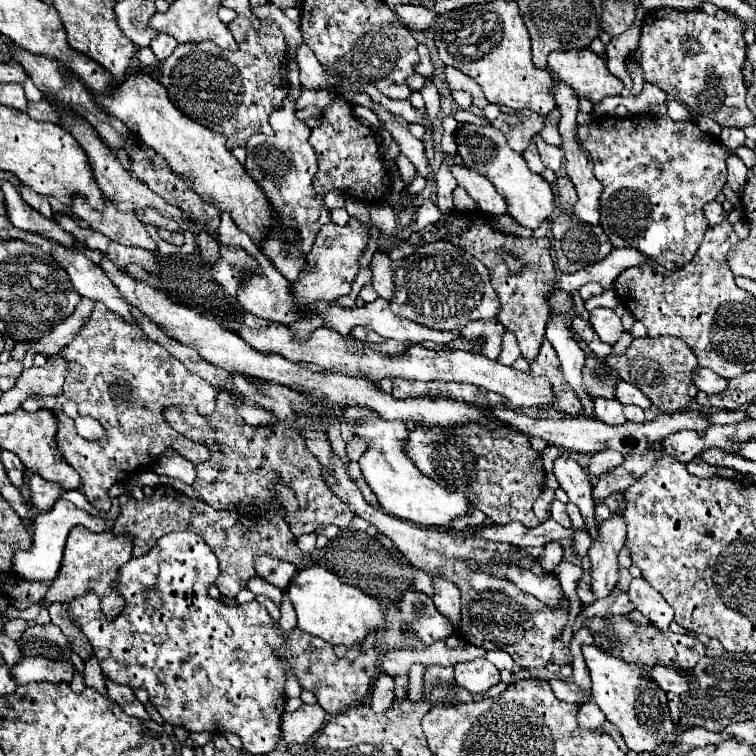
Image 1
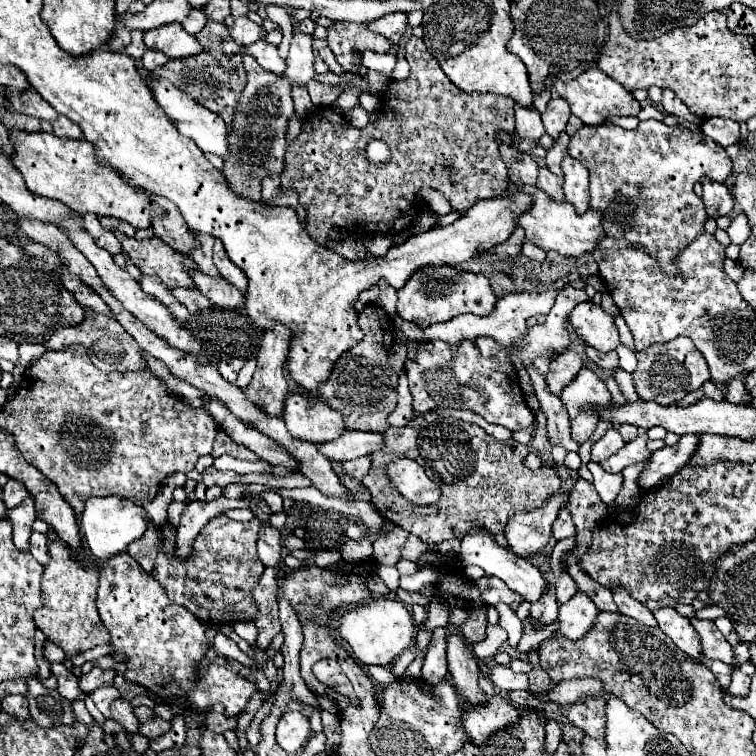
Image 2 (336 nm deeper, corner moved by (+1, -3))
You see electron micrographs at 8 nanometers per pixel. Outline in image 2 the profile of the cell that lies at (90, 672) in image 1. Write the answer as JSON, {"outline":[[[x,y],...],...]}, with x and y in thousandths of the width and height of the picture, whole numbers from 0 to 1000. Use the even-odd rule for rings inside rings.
{"outline":[[[153,925],[153,927],[148,930],[146,940],[148,940],[151,954],[156,954],[161,962],[167,962],[167,967],[169,967],[172,972],[183,970],[185,956],[183,956],[183,951],[180,951],[180,946],[177,946],[177,940],[175,940],[175,935],[172,935],[169,927],[164,927],[164,925]]]}

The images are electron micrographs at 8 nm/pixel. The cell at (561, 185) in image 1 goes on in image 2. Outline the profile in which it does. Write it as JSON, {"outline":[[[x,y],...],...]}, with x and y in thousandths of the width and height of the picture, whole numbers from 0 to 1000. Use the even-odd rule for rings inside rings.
{"outline":[[[743,173],[743,179],[738,179],[733,192],[722,202],[722,221],[735,231],[743,231],[741,213],[743,213],[743,208],[751,205],[751,189],[754,189],[754,181],[751,181],[751,176]]]}

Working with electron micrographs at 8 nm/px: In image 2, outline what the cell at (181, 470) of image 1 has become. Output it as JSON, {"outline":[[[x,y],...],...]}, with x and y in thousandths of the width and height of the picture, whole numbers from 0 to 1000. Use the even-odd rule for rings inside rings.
{"outline":[[[288,657],[283,660],[280,665],[272,665],[272,663],[249,663],[243,679],[241,679],[241,689],[238,689],[238,697],[233,700],[233,734],[243,742],[254,734],[254,721],[257,721],[257,713],[262,710],[262,705],[267,702],[267,697],[294,681],[296,676],[302,673],[331,673],[331,663],[323,663],[323,660],[299,660],[299,657]]]}

